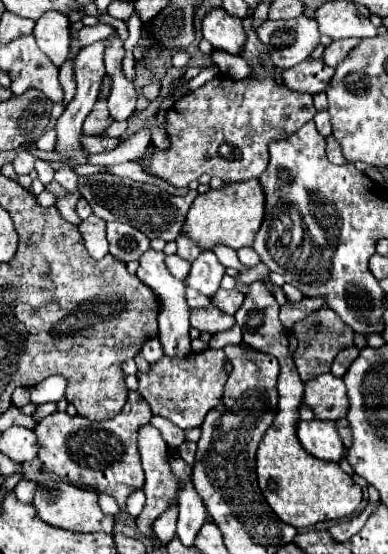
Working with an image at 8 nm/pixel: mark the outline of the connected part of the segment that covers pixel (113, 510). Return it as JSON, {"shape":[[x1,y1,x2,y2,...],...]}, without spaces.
{"shape":[[97,493,99,495,99,507,101,507,101,511,103,513,107,513,107,515,117,515,121,509,119,509,119,505,115,503,115,499,111,499,109,495,105,495,105,493]]}

